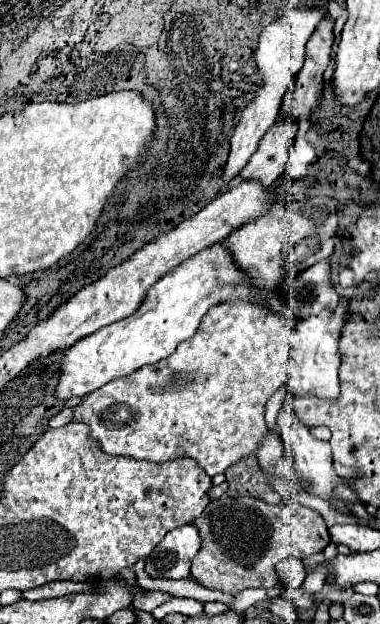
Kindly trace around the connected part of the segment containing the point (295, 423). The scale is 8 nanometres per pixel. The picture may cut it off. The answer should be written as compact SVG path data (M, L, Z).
M287 397L277 413L277 425L281 429L281 439L283 439L283 445L285 445L285 455L289 459L293 459L297 463L297 469L301 473L303 479L309 479L313 481L313 487L311 487L311 493L331 501L337 509L341 511L347 511L347 503L357 503L357 497L355 497L355 491L349 487L349 483L345 483L341 477L335 475L333 471L333 459L331 459L331 447L329 447L329 441L319 441L311 435L309 427L305 423L301 423L301 419L297 417L297 411L293 409L293 403L291 403L291 397Z

